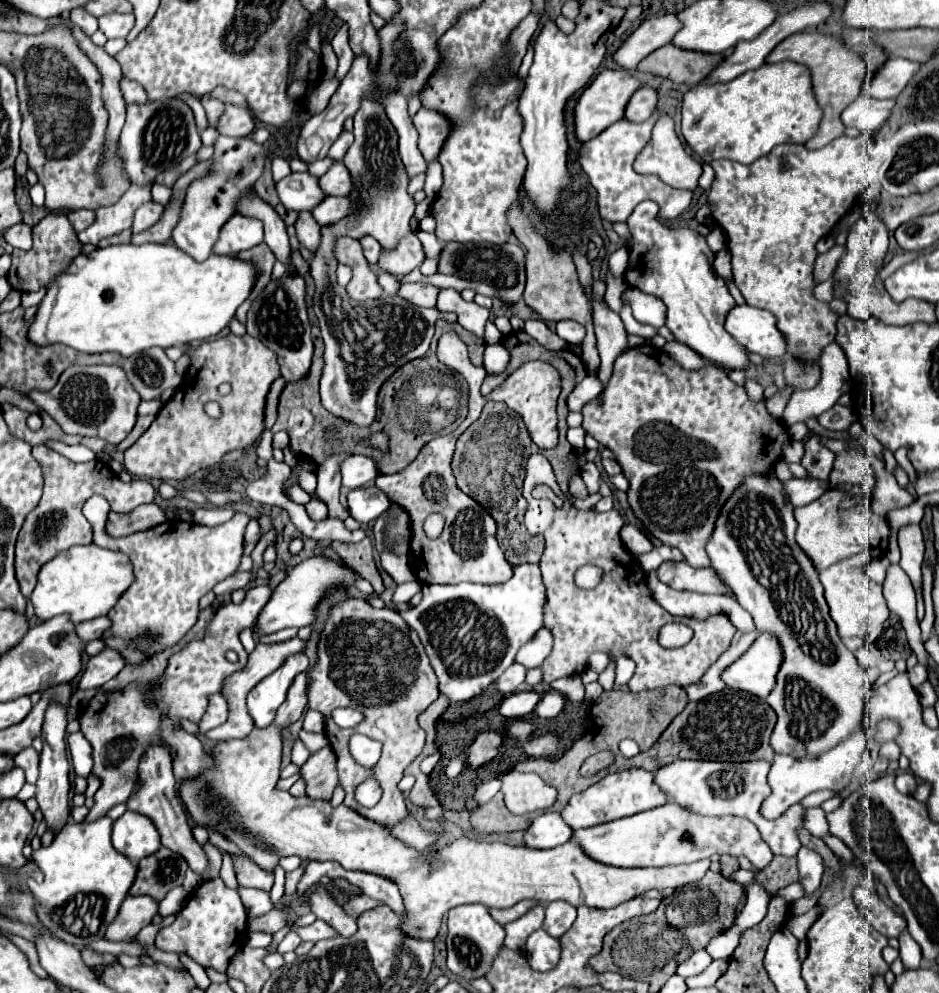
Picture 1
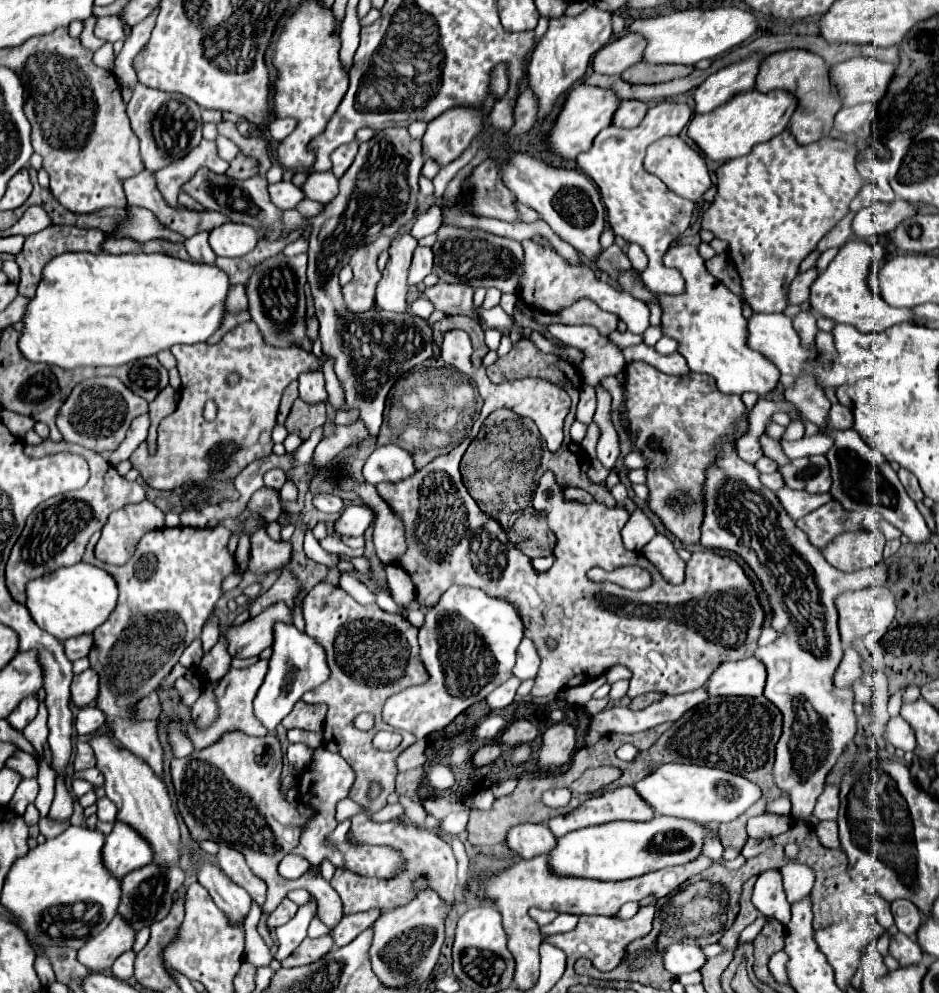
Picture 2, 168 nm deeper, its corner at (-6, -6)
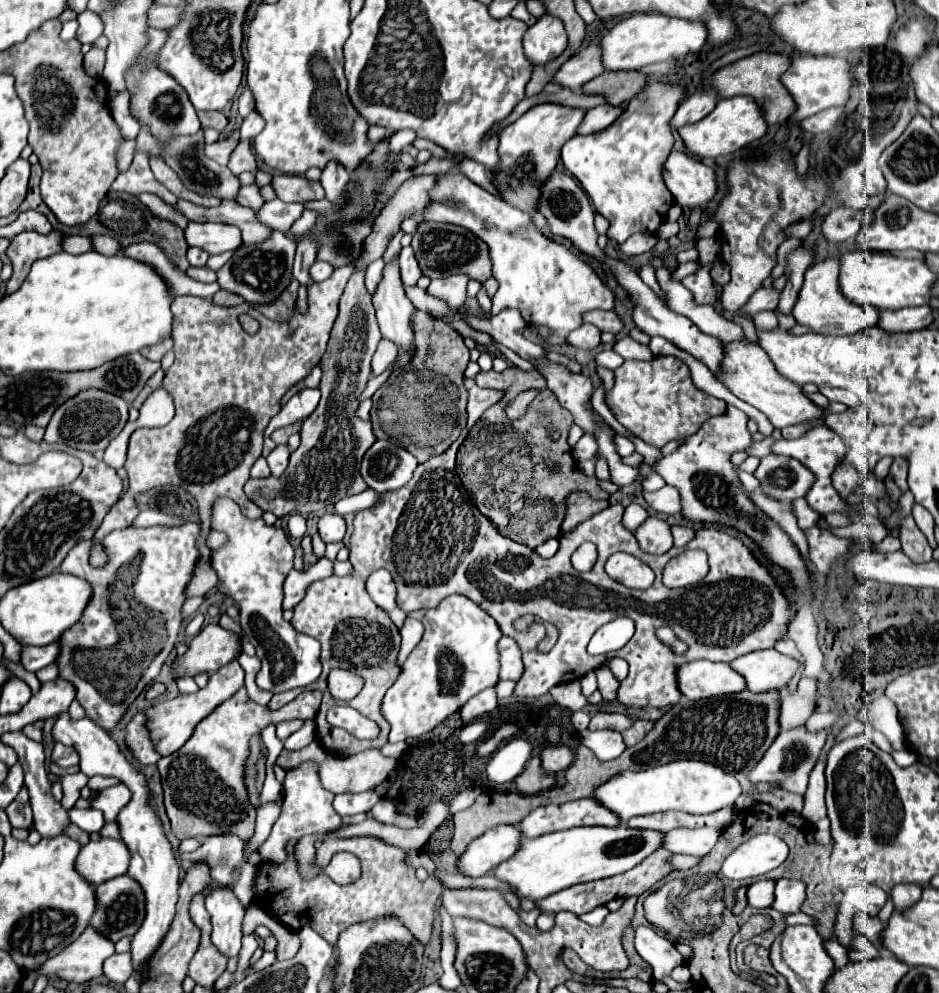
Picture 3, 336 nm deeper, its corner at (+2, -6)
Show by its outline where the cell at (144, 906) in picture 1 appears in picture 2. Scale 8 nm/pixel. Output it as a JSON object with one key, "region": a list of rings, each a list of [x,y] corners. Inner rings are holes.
{"region":[[[114,918],[102,934],[90,938],[80,950],[78,960],[90,970],[90,972],[102,972],[112,966],[112,962],[132,950],[136,940],[136,932],[130,930],[130,922],[122,922],[122,918]]]}

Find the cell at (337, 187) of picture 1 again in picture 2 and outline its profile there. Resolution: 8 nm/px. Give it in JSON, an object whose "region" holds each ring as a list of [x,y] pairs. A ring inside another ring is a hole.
{"region":[[[332,170],[328,172],[310,172],[306,184],[302,186],[306,198],[328,204],[338,194],[338,178]]]}

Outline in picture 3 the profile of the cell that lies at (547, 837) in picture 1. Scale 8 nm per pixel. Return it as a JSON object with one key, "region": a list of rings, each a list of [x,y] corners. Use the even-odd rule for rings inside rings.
{"region":[[[496,826],[482,836],[474,838],[464,850],[462,856],[456,860],[456,868],[460,874],[478,878],[486,876],[494,866],[510,858],[520,846],[520,830],[518,826]]]}

